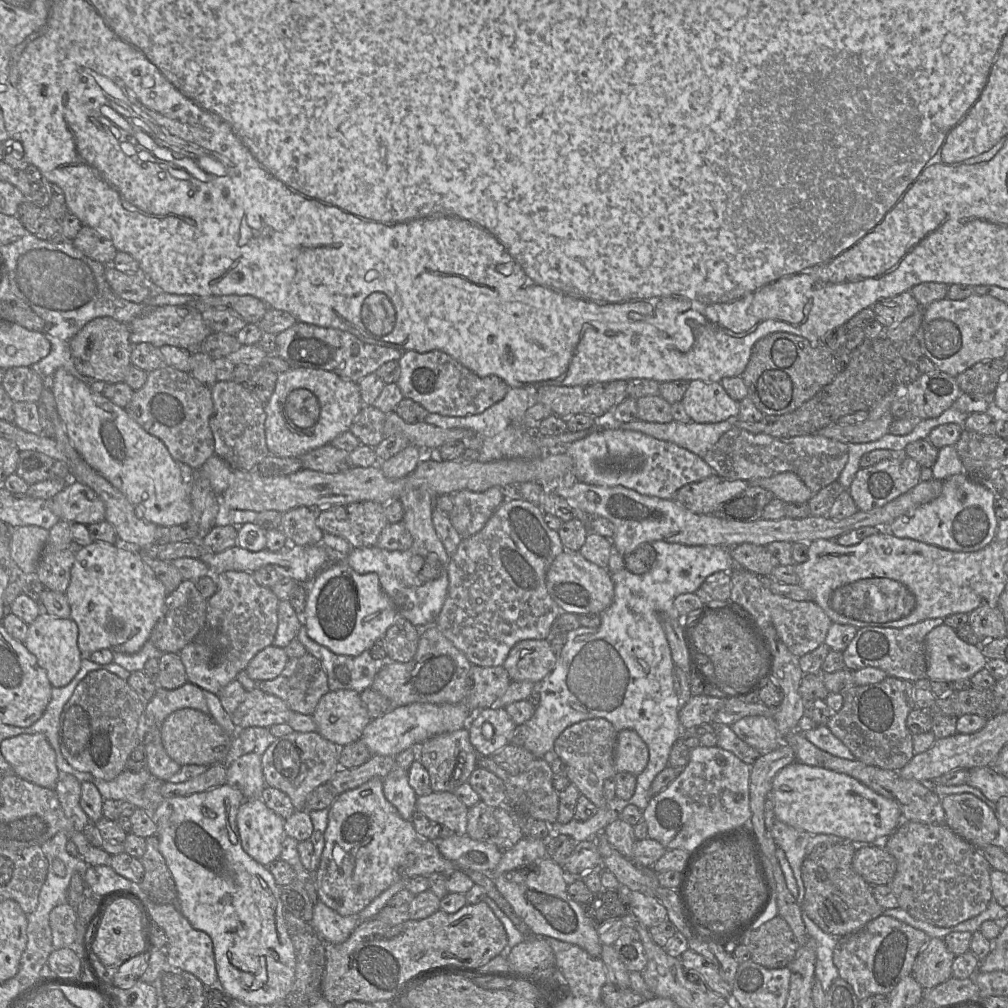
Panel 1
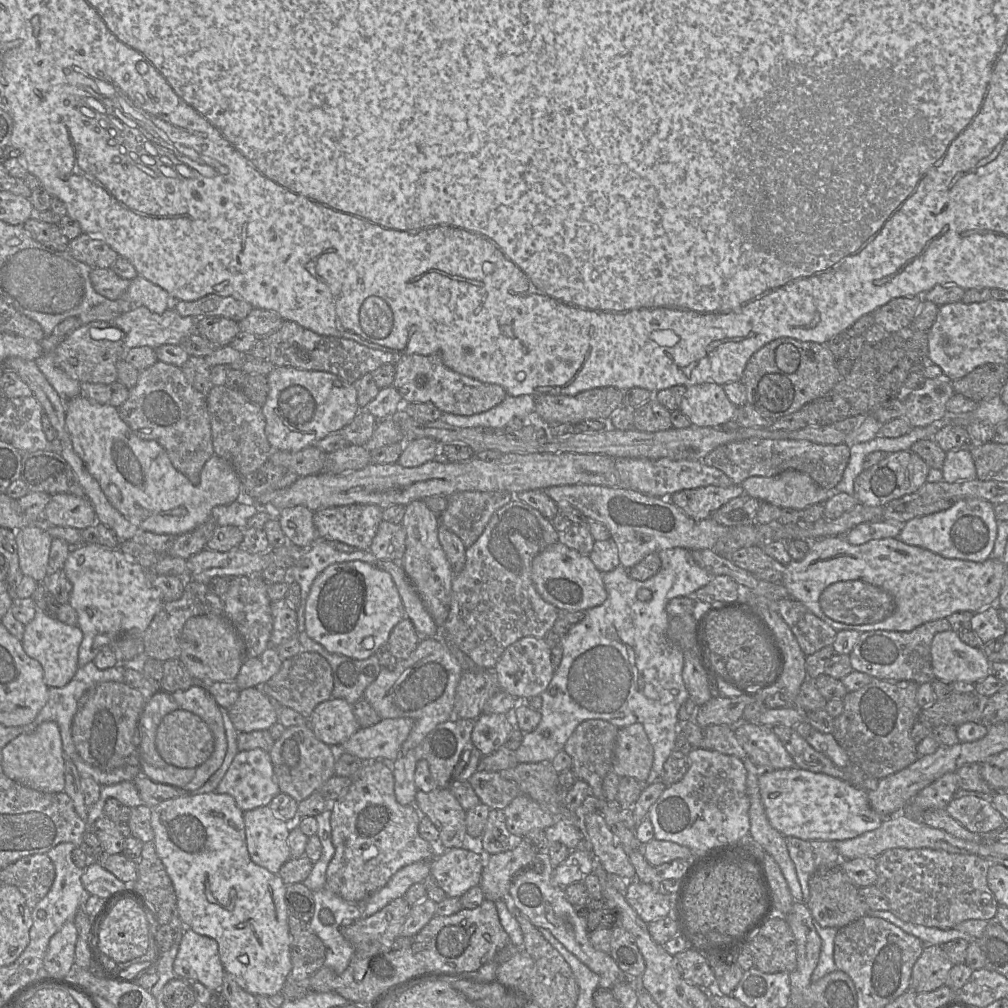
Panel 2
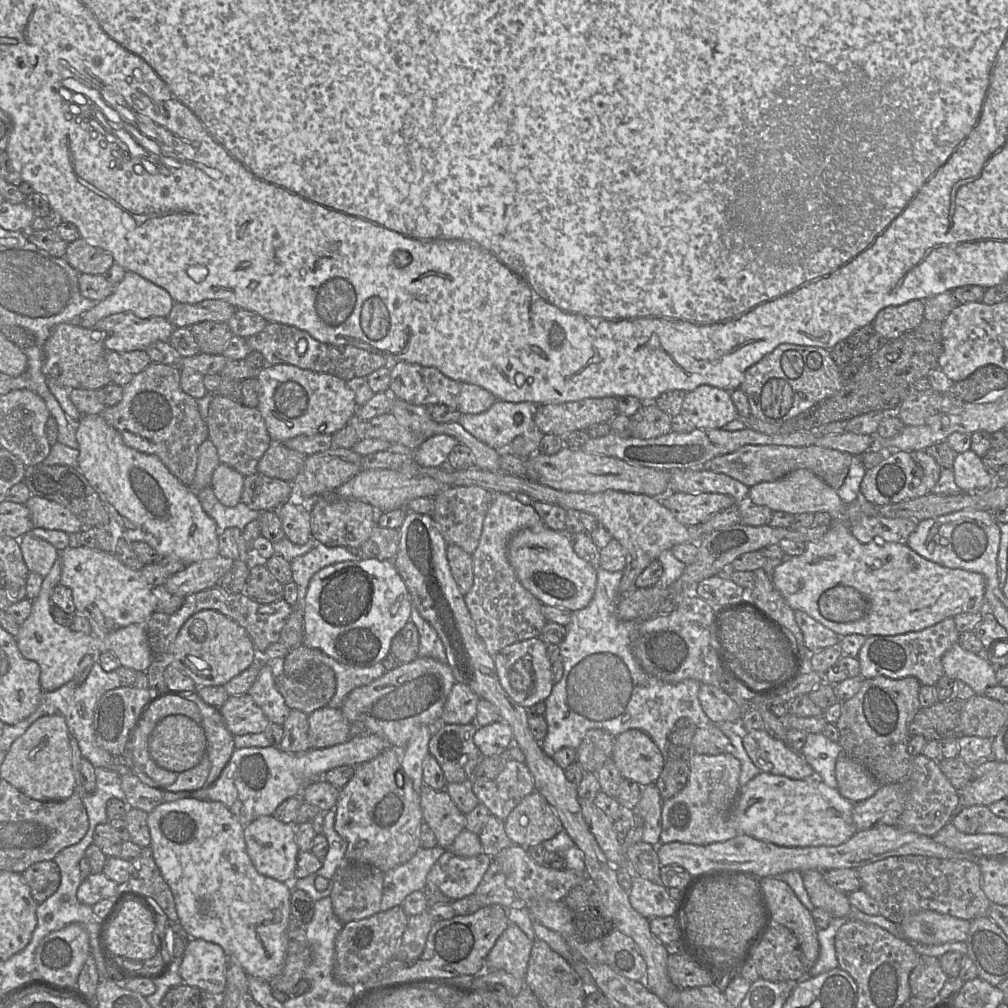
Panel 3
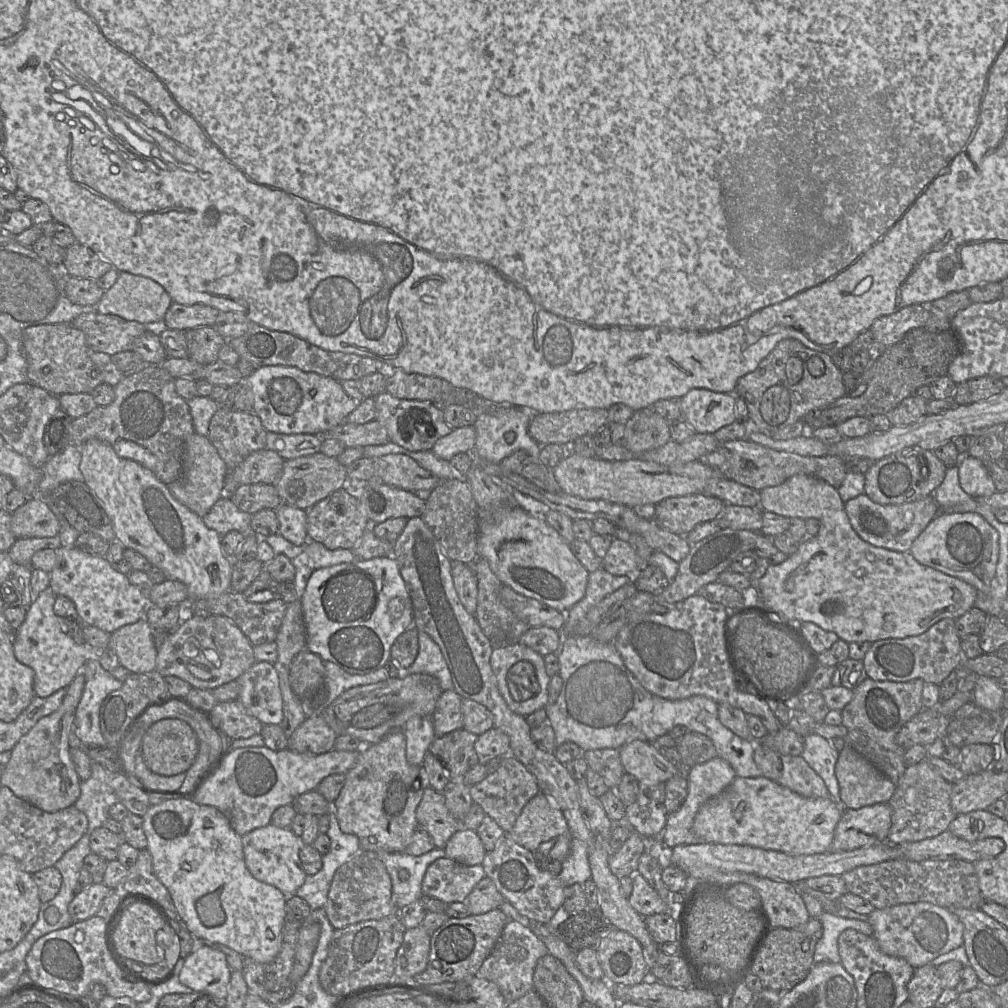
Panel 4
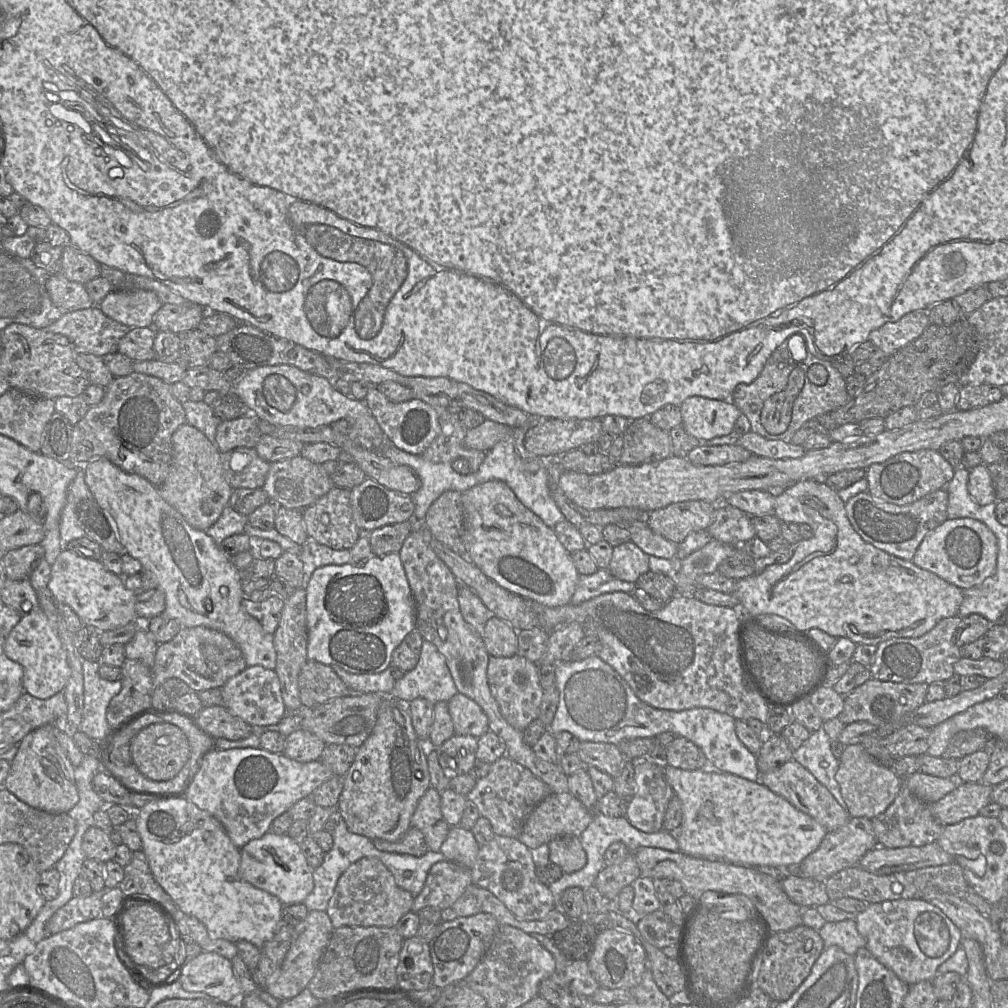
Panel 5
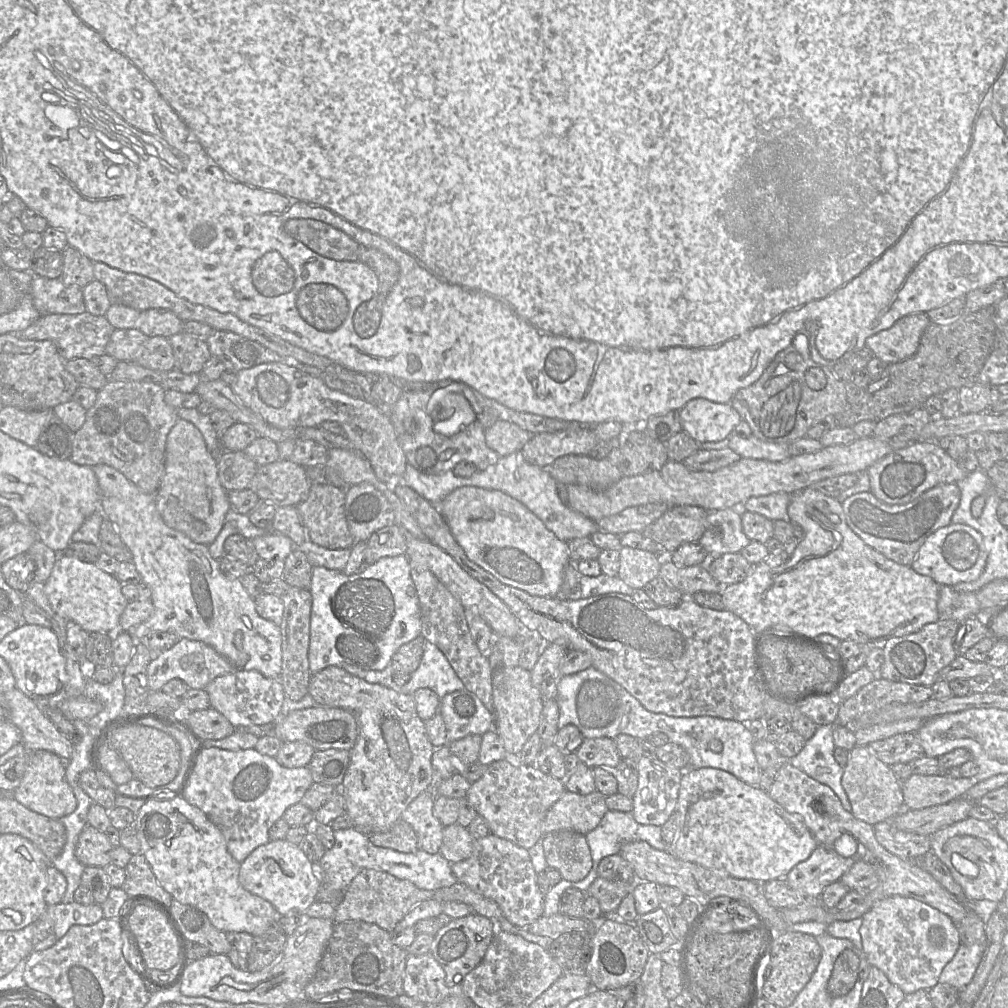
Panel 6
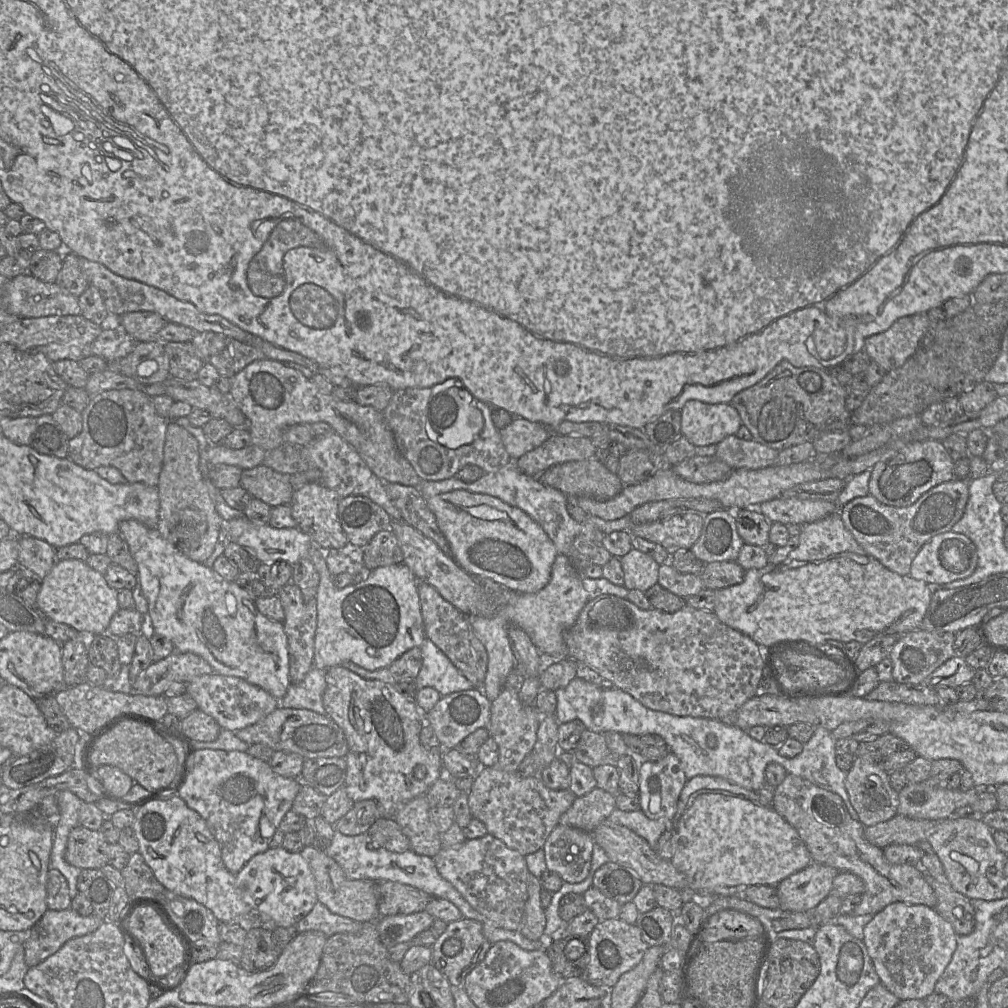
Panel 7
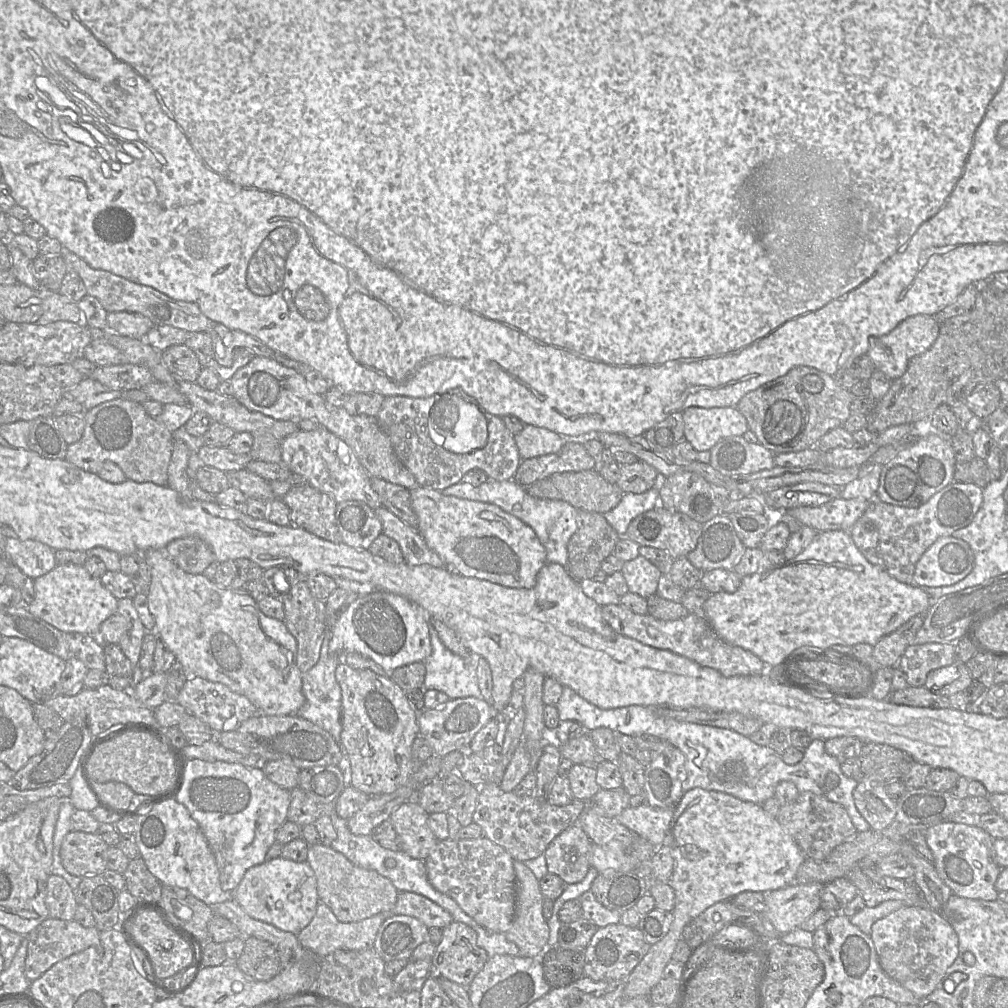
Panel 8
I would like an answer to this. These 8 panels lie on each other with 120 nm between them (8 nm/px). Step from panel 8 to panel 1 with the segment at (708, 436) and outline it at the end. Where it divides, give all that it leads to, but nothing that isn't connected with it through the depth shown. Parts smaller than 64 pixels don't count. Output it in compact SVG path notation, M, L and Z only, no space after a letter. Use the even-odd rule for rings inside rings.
M689 381L681 402L696 423L733 421L739 415L739 402L729 396L720 382Z

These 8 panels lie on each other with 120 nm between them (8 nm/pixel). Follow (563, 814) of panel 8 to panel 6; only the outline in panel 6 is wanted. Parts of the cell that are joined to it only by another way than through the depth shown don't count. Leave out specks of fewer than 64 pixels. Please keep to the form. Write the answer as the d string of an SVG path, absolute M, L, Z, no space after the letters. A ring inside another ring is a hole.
M504 758L488 765L482 777L471 784L466 800L475 808L478 815L488 823L491 834L509 840L514 844L530 849L537 842L541 841L543 834L542 823L550 807L566 791L564 782L551 775L543 773L535 765L523 765L513 759Z

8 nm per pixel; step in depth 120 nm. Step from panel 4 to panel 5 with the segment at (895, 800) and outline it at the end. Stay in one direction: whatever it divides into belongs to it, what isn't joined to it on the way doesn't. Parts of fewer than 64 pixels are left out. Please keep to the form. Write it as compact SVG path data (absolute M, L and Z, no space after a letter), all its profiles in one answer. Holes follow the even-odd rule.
M902 779L902 785L899 793L889 807L879 816L872 819L872 826L878 845L885 848L902 848L902 847L920 847L936 841L941 835L944 826L937 822L932 816L930 810L931 804L922 802L905 784L905 779Z

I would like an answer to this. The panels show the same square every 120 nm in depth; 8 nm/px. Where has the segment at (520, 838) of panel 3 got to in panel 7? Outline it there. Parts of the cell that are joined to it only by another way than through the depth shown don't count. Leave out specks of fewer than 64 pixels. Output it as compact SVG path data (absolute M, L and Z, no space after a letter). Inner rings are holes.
M595 787L589 793L576 797L571 807L561 815L559 824L571 826L591 833L616 809L616 795Z

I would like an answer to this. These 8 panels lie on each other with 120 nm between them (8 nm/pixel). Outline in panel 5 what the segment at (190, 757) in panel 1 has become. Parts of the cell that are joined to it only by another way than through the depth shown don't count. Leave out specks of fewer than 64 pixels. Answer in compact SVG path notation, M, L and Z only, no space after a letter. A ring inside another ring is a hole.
M164 722L151 724L138 732L131 741L132 763L153 781L173 779L190 758L190 745L185 733L176 725Z

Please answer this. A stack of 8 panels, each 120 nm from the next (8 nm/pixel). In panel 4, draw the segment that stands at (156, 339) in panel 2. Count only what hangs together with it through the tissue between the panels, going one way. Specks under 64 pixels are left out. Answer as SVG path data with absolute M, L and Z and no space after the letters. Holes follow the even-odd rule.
M96 310L80 314L71 324L84 333L91 352L102 352L110 356L132 351L134 340L148 330L142 323L112 314L100 314Z

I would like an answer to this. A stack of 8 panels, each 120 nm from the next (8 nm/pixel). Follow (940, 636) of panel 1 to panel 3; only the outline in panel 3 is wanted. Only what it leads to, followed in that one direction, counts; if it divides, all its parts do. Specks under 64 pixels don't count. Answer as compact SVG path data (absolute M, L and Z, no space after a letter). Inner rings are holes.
M959 642L944 654L942 665L944 675L963 681L976 695L984 695L987 688L998 684L996 667L983 654L967 651Z

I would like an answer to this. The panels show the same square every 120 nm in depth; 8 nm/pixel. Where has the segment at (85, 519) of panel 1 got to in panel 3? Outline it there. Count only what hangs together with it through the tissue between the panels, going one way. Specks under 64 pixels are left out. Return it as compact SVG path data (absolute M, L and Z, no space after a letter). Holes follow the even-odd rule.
M31 496L25 506L30 511L34 528L60 530L68 534L79 534L84 529L81 521L71 511L56 502Z

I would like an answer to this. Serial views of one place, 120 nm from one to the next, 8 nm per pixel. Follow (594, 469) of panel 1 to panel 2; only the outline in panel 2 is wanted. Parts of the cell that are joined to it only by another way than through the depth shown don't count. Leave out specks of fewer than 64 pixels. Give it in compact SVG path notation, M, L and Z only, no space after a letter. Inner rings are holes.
M616 458L615 467L622 481L622 488L660 499L667 499L681 490L706 486L728 487L734 484L724 472L715 467L707 466L701 460Z

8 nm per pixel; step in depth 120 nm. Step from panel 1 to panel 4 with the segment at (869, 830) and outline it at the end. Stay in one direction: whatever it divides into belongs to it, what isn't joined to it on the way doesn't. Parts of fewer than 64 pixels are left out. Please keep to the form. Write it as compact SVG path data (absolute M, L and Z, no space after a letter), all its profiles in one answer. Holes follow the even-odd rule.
M736 777L697 812L693 831L705 843L748 845L789 855L828 852L843 807L830 798L806 798L764 777Z

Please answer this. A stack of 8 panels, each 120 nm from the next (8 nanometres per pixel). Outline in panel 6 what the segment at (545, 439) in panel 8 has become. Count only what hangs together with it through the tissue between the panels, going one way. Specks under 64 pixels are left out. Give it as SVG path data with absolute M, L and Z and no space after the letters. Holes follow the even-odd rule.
M500 419L490 428L485 429L485 440L488 447L500 457L520 451L531 436L531 433L517 424Z

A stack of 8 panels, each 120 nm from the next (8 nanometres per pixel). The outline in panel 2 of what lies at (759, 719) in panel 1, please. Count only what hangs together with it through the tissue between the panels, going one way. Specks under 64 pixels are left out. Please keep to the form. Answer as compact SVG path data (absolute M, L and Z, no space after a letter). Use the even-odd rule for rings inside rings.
M746 722L734 732L747 757L763 771L796 767L793 758L773 732L772 727Z

